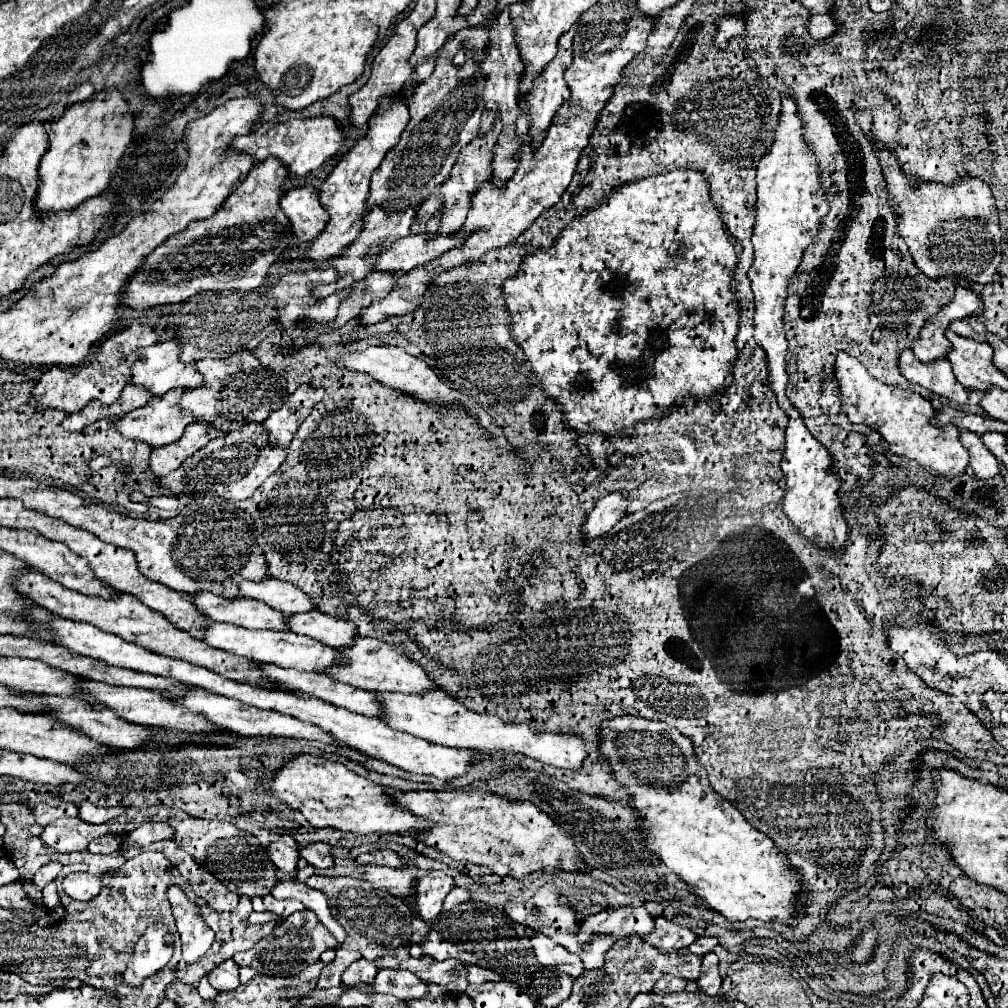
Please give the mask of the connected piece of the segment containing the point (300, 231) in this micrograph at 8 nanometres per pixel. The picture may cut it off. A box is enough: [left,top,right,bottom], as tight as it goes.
[280,187,328,241]

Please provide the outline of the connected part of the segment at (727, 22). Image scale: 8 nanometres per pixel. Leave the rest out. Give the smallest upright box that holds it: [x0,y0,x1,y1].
[714,17,744,49]

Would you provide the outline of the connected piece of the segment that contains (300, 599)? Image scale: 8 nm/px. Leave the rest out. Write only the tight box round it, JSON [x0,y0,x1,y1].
[240,577,314,613]

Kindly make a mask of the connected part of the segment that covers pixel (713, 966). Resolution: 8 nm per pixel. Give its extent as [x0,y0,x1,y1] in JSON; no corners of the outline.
[696,953,722,995]

